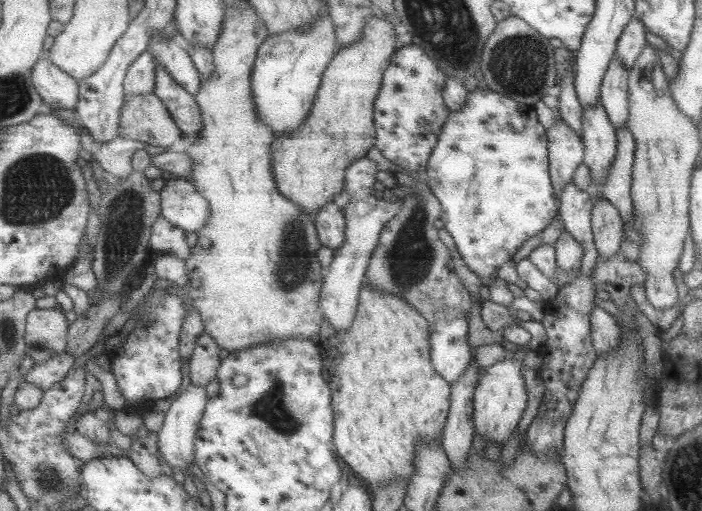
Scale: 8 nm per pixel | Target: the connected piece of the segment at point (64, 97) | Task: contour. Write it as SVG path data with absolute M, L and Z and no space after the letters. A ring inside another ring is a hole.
M46 51L34 69L37 90L45 98L46 110L76 111L81 100L81 82L58 67Z

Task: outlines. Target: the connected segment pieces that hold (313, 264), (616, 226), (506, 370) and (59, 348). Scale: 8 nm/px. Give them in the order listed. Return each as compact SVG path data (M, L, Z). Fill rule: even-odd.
M249 2L247 8L229 8L227 9L227 17L225 20L225 32L222 34L221 40L214 48L216 58L216 75L210 80L206 80L202 86L202 91L197 95L198 104L201 105L202 112L205 116L205 127L201 132L201 137L192 144L186 152L191 154L194 161L194 173L188 177L188 180L197 184L201 189L201 193L206 196L213 204L213 217L210 222L198 234L201 236L201 241L198 246L193 247L192 258L189 258L189 275L190 282L186 286L175 285L167 288L170 294L182 295L187 294L195 305L202 312L204 324L206 324L207 332L222 345L222 348L234 353L236 351L248 350L257 344L263 342L274 342L275 340L288 340L289 338L308 338L314 339L322 332L323 323L325 322L325 313L321 310L322 298L321 292L325 287L326 275L325 268L321 257L318 256L318 251L321 250L323 242L319 230L318 236L296 236L296 226L300 228L302 224L302 216L304 216L304 224L315 224L317 228L317 221L314 214L305 211L301 204L296 204L290 200L281 188L278 186L277 170L274 170L273 162L273 144L276 143L278 132L274 130L265 120L261 120L261 115L258 113L258 102L256 95L254 95L253 76L256 64L258 62L262 46L272 37L270 33L270 26L258 14L257 8Z
M606 198L596 199L591 210L591 225L595 247L602 258L619 252L625 233L619 210Z
M508 353L503 361L485 368L485 374L480 378L473 396L473 423L475 432L488 442L506 444L510 436L518 428L518 423L528 406L527 388L521 373L524 368Z
M37 308L27 324L28 354L37 363L48 362L69 350L71 329L68 316L62 310Z

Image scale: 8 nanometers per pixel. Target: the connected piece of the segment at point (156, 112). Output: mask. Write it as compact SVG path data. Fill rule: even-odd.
M155 93L126 98L121 136L170 150L185 137L169 106Z

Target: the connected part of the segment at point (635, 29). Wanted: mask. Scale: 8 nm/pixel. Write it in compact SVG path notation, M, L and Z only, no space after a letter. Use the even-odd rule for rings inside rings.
M636 16L632 17L632 20L622 32L618 45L615 51L616 57L622 61L622 65L629 71L634 67L634 63L638 61L642 49L646 47L647 29L640 19Z

